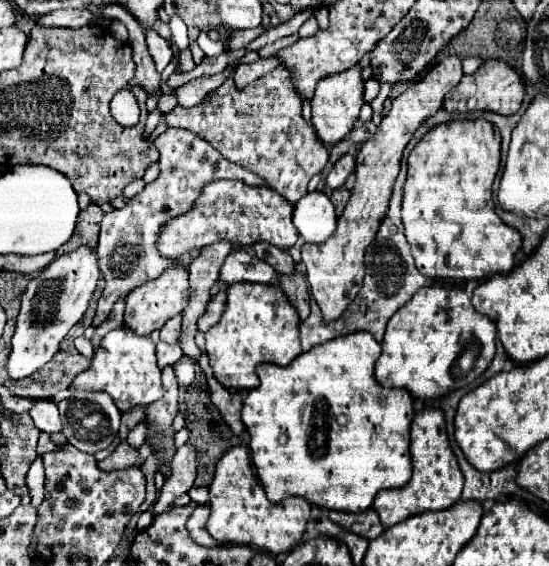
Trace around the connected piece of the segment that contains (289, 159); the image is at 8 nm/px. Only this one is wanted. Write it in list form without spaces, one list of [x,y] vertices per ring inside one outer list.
[[[277,67],[275,71],[257,79],[253,85],[241,91],[235,87],[231,71],[231,77],[223,83],[223,87],[213,91],[207,101],[191,109],[183,109],[177,105],[169,115],[165,115],[165,121],[169,127],[183,127],[197,133],[201,139],[209,141],[227,161],[261,175],[291,205],[295,205],[305,193],[308,193],[307,185],[311,177],[321,173],[327,165],[327,147],[317,139],[315,129],[301,117],[301,99],[293,91],[293,81],[289,79],[289,71],[285,71],[285,67]]]

